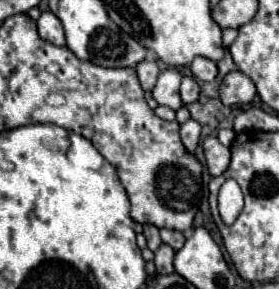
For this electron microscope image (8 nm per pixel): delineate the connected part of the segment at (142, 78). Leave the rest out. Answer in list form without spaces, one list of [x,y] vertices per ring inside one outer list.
[[[141,61],[141,65],[137,65],[137,75],[139,75],[139,83],[145,91],[153,89],[153,85],[159,77],[159,65],[155,61]]]

